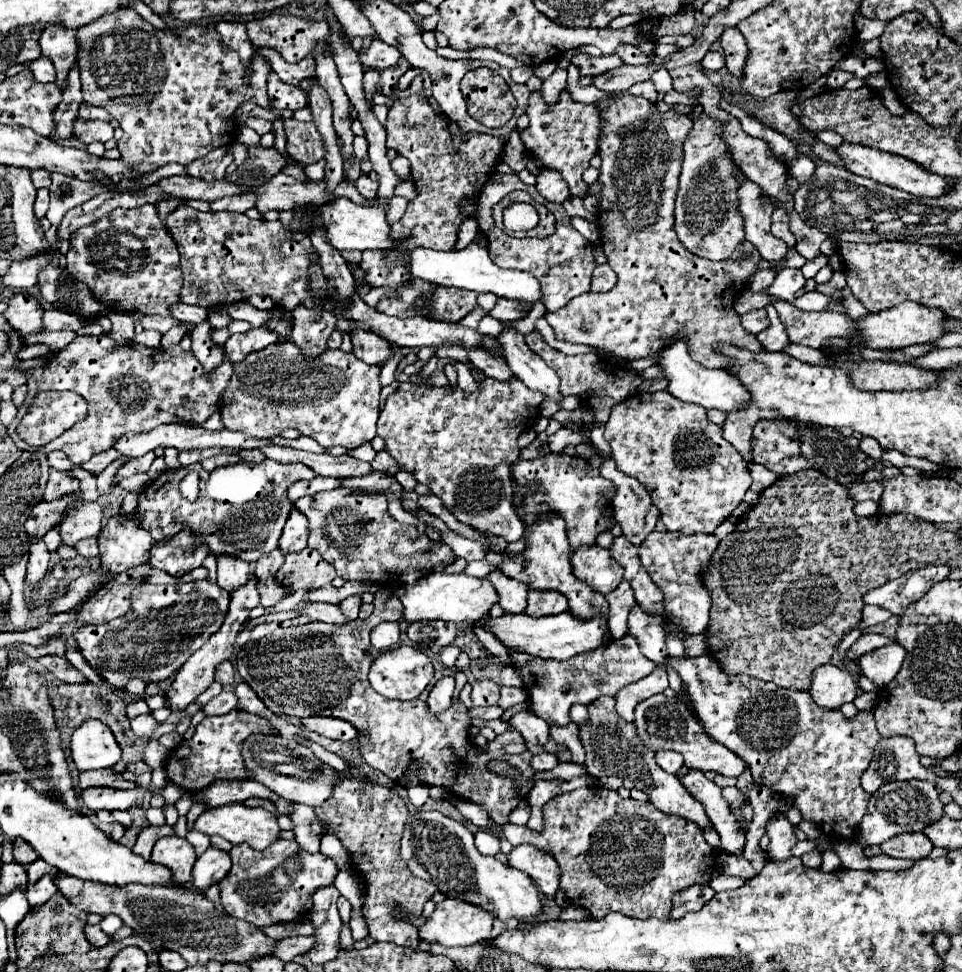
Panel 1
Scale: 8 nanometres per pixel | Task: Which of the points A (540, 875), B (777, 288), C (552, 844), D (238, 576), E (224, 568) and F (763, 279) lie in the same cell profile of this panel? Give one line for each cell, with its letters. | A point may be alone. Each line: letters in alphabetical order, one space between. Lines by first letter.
A
B
C
D E
F

